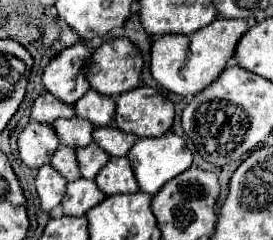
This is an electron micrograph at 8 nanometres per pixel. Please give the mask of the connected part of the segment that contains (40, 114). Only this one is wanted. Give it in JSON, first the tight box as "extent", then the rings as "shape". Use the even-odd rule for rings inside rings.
{"extent":[31,92,75,124],"shape":[[[45,92],[45,96],[39,96],[31,112],[31,120],[45,122],[45,124],[51,124],[57,118],[73,118],[73,116],[75,116],[75,108],[71,104],[63,104],[51,92]]]}

